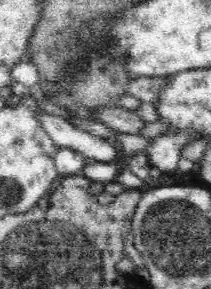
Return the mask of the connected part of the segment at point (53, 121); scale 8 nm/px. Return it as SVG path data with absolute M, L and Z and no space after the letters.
M38 112L40 127L44 127L58 148L68 148L80 152L90 161L114 163L117 148L109 139L102 139L80 129L57 115Z

